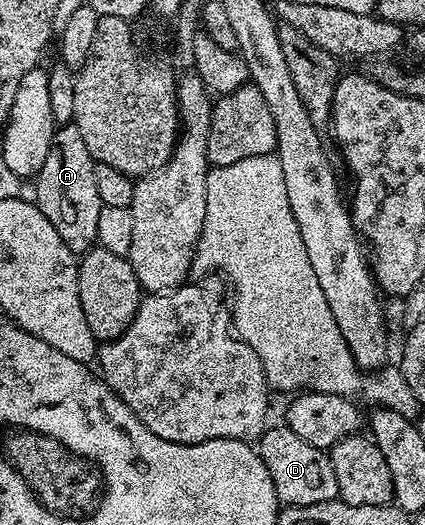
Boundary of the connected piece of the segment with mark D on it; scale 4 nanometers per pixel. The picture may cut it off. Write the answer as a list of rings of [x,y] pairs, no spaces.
[[[284,424],[270,425],[256,443],[255,449],[261,455],[267,472],[271,472],[271,484],[275,484],[278,503],[285,506],[306,506],[331,502],[337,498],[339,480],[335,480],[335,468],[326,451],[299,440]]]

